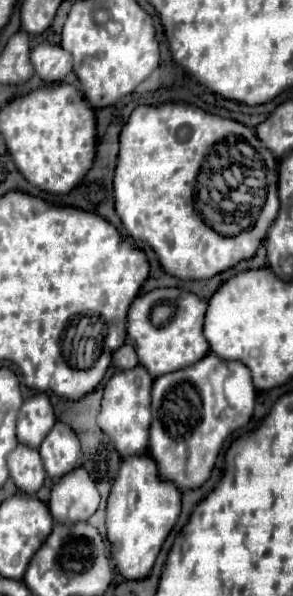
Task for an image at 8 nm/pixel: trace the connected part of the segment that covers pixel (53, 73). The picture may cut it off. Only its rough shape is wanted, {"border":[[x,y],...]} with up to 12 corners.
{"border":[[47,41],[31,51],[35,73],[47,83],[73,69],[71,55]]}

